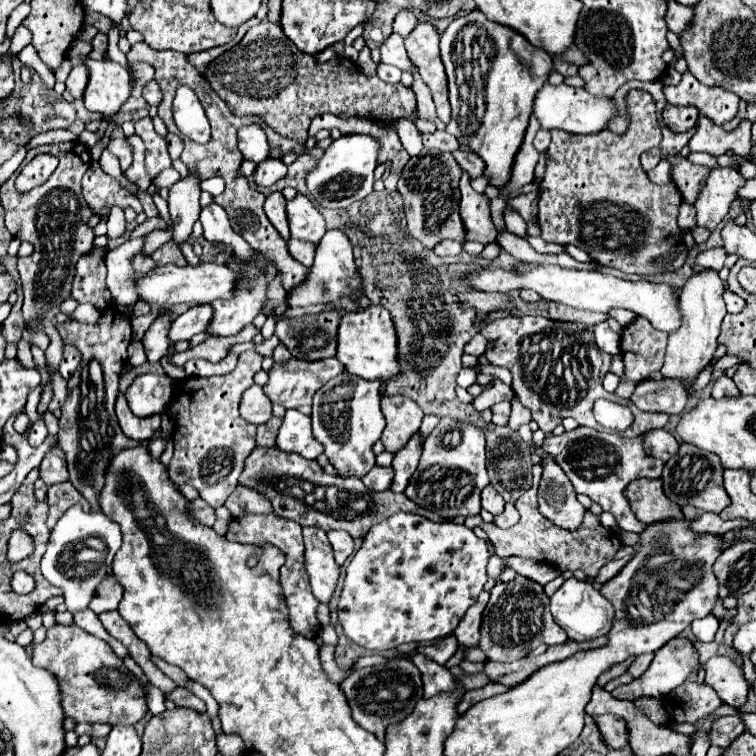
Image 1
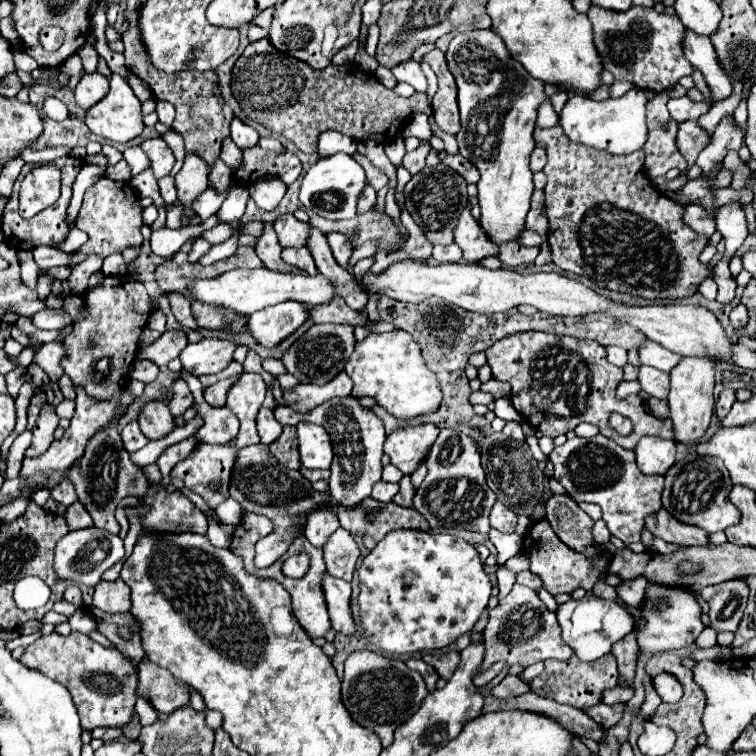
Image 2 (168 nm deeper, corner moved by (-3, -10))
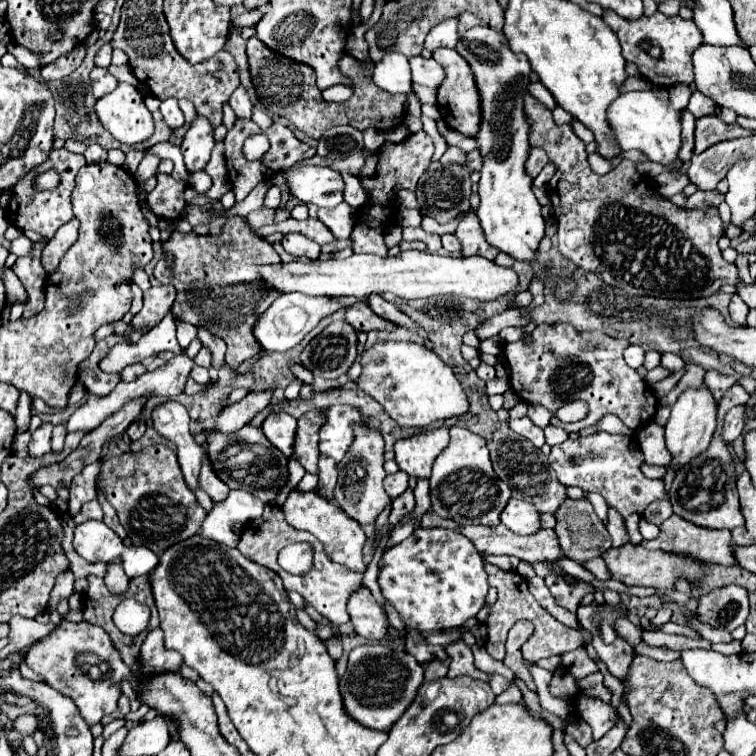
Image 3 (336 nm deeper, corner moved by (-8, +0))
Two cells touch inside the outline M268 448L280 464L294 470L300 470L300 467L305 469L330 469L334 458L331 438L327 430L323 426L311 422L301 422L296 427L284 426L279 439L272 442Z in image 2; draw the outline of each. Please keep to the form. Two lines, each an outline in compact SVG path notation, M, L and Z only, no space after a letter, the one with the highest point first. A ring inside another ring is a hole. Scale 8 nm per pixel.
M301 422L296 425L300 465L305 469L330 469L334 458L331 438L318 424Z
M284 426L279 439L272 442L268 448L280 464L284 464L290 469L300 470L300 454L295 426Z

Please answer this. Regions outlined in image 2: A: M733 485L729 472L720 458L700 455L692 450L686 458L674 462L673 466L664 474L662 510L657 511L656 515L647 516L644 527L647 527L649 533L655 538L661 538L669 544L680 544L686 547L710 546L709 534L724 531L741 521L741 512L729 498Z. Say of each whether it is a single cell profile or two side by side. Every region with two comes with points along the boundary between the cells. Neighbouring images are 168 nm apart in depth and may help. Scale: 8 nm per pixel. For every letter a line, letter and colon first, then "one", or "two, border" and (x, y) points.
A: two, border (662, 509), (664, 508), (683, 523), (697, 525), (709, 533)

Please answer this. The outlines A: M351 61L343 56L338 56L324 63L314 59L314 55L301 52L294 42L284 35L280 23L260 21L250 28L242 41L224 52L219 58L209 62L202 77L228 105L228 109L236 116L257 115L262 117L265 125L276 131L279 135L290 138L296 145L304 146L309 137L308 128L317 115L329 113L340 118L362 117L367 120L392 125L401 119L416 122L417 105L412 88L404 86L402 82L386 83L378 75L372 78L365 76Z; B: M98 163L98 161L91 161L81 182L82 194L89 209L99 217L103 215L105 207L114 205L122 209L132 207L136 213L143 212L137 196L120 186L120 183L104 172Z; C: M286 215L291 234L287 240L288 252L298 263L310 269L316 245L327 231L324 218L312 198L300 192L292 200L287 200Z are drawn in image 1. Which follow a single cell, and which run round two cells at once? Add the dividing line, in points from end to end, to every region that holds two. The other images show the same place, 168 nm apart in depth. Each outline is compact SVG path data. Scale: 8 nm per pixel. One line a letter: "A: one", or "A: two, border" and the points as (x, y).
A: one
B: one
C: two, border (291, 238), (311, 241), (315, 245)

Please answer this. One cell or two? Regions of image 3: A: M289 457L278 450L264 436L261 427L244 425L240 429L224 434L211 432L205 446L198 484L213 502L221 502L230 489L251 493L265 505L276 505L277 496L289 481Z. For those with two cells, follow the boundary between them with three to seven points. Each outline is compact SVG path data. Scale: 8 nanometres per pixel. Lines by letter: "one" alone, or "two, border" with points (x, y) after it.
A: two, border (205, 453), (210, 459), (214, 471), (230, 488)

